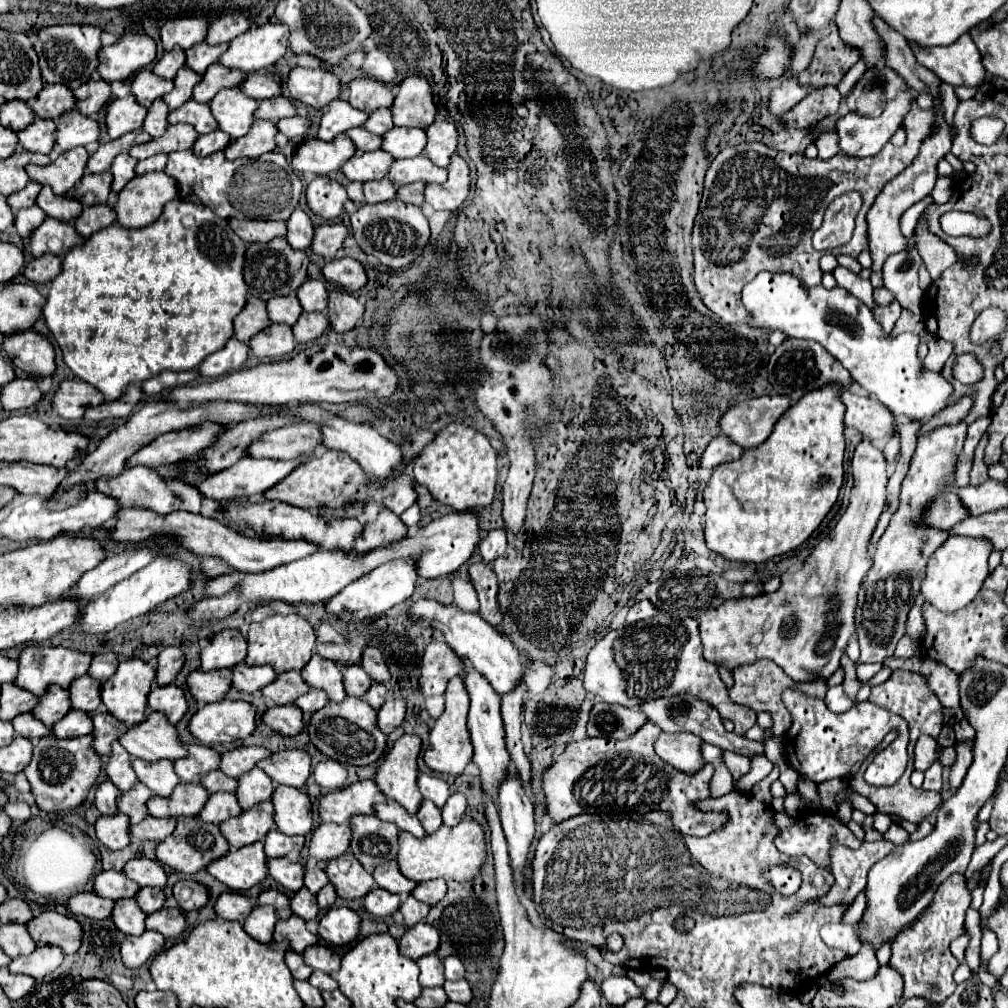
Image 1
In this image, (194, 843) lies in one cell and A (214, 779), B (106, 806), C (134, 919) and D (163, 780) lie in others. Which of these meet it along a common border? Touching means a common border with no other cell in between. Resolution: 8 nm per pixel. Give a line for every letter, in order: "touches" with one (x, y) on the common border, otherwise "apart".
A: apart
B: apart
C: apart
D: apart

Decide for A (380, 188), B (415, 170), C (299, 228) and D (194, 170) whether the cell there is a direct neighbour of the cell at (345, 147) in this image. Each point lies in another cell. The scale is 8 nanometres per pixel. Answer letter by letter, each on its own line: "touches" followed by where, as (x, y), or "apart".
A: apart
B: apart
C: apart
D: touches (294, 169)

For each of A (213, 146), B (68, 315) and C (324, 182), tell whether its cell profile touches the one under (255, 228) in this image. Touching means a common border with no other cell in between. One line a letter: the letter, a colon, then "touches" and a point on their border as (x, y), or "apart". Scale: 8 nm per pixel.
A: apart
B: touches (236, 233)
C: apart

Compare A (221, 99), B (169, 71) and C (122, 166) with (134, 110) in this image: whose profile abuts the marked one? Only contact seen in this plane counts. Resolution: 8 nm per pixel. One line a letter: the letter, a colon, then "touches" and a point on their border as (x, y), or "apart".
A: apart
B: apart
C: apart

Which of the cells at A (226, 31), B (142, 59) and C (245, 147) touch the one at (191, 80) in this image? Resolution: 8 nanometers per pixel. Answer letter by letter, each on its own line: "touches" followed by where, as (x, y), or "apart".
A: apart
B: apart
C: apart

